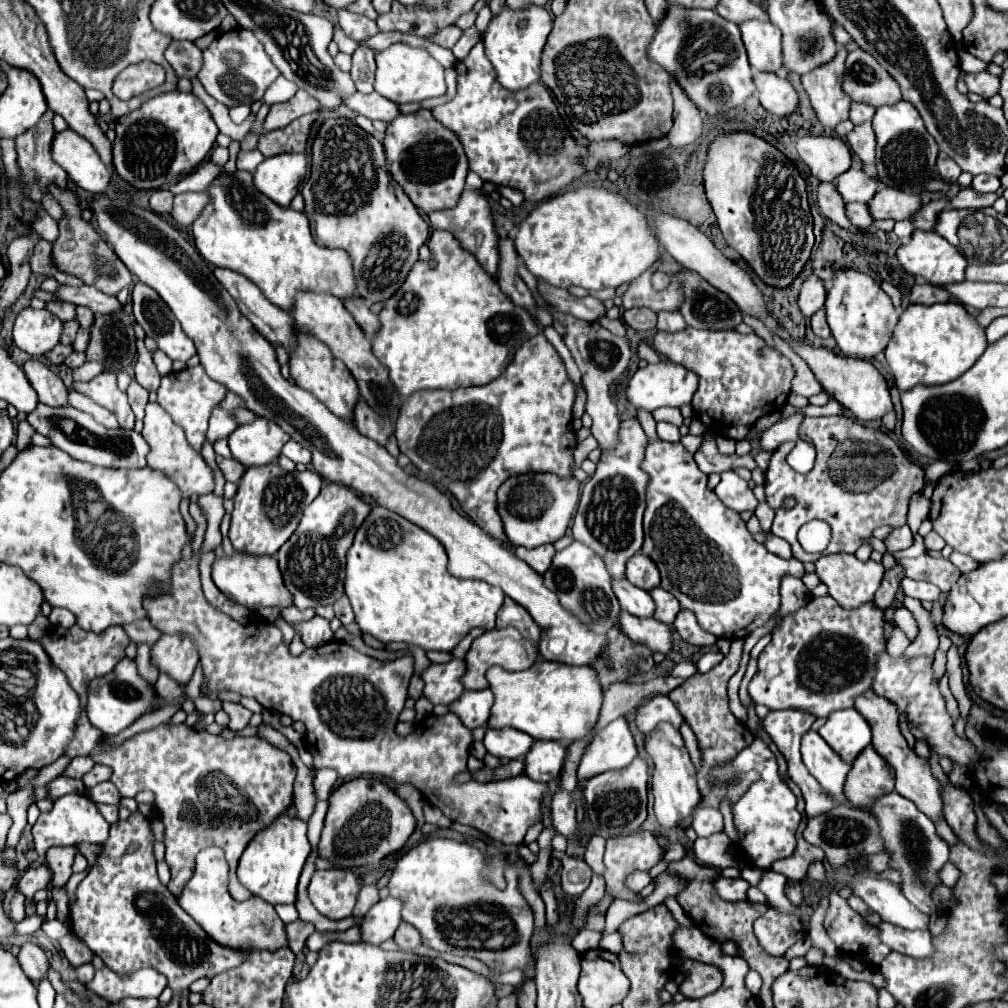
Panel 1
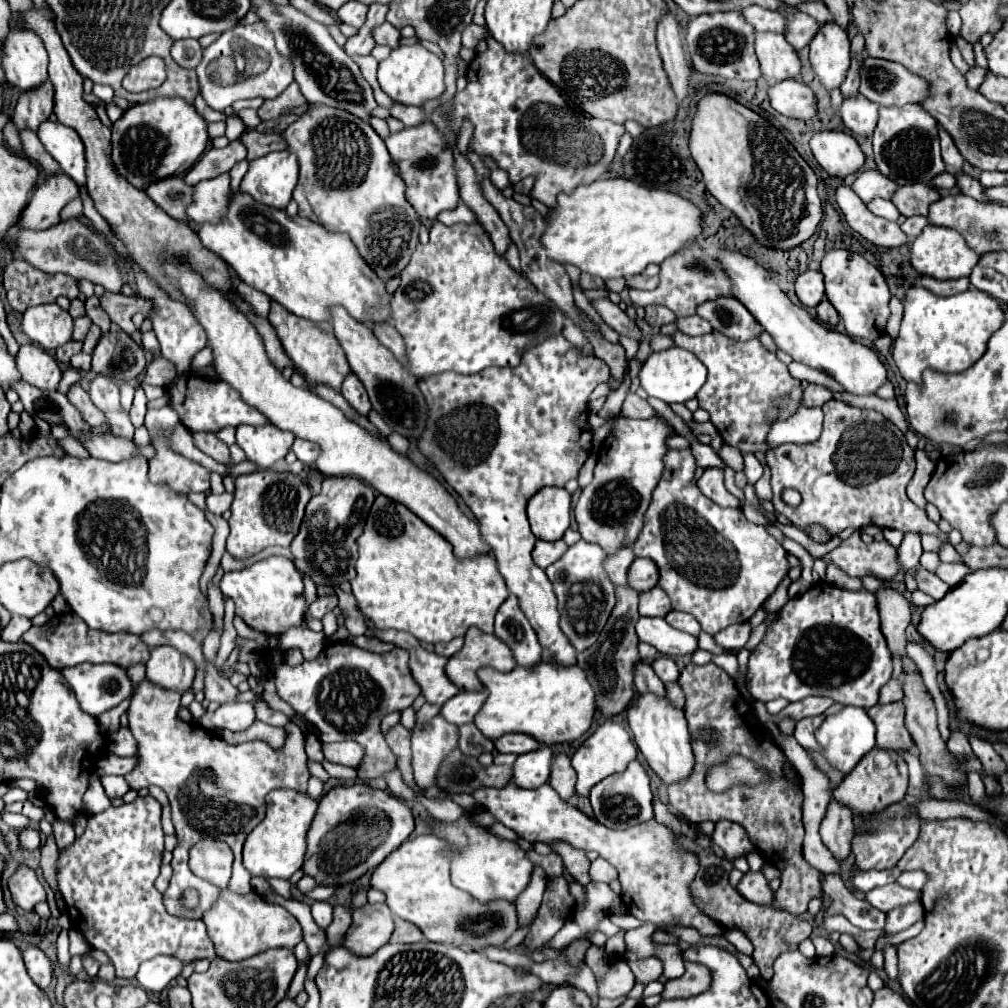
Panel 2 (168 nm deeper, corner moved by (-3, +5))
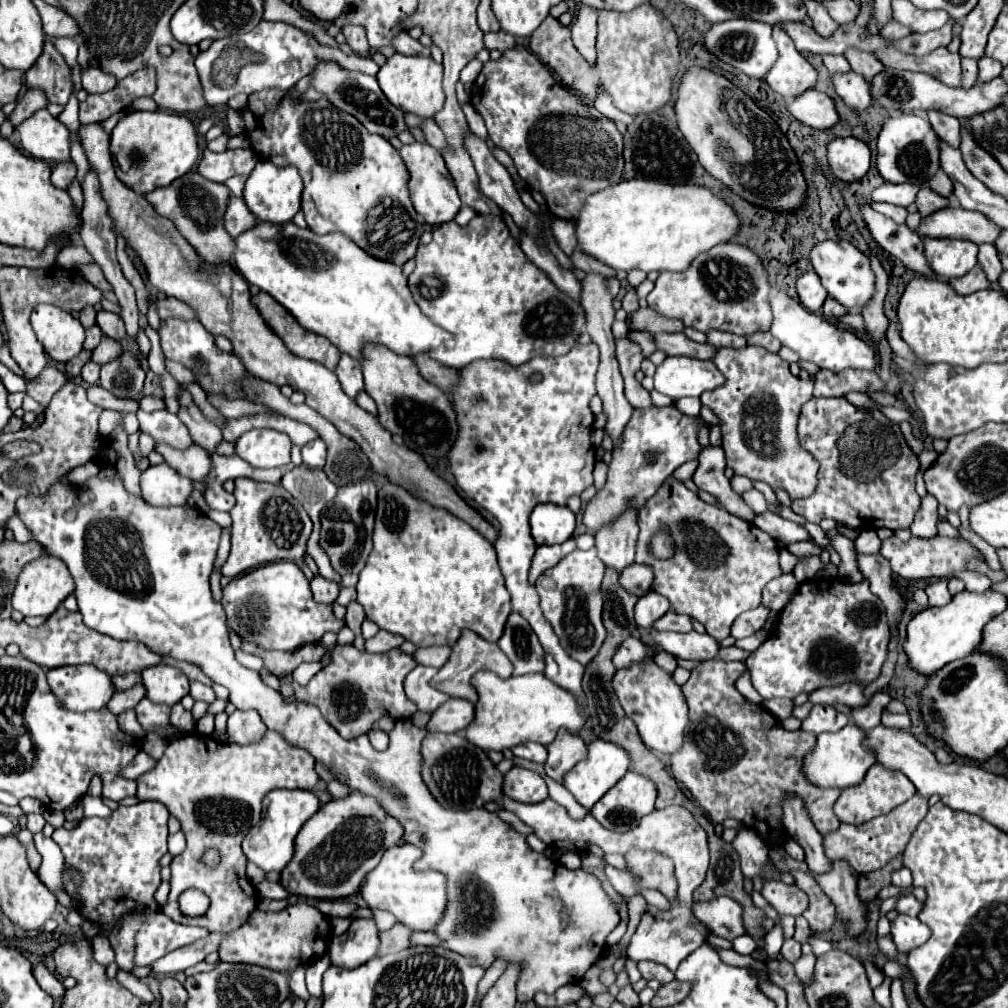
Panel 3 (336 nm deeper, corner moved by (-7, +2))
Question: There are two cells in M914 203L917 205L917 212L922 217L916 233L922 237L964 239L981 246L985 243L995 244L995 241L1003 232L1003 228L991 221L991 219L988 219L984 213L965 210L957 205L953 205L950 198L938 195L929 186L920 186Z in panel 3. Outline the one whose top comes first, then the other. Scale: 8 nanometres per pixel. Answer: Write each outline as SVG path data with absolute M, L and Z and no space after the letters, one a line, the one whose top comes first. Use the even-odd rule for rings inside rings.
M920 186L914 203L917 205L917 212L922 218L931 215L934 211L939 211L939 209L944 209L944 207L952 205L950 198L938 195L929 186Z
M950 205L922 218L916 233L922 237L964 239L981 246L995 244L1003 228L980 211Z

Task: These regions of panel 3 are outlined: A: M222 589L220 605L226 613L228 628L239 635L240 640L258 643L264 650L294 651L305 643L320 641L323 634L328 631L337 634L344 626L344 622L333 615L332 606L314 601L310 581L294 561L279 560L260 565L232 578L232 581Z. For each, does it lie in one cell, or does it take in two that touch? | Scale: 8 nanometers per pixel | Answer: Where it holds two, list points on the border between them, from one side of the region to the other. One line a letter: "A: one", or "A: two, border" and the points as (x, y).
A: one

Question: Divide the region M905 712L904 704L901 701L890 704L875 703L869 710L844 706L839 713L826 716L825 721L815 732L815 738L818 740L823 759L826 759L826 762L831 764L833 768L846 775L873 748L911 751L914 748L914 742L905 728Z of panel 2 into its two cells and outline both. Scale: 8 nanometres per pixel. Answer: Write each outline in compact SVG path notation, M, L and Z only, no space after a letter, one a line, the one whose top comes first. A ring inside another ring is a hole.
M901 702L875 703L867 710L876 727L876 747L887 750L911 751L914 742L905 728L905 708Z
M844 706L839 713L825 717L825 721L816 729L815 738L818 740L823 759L846 775L859 764L863 756L876 748L876 727L864 708Z

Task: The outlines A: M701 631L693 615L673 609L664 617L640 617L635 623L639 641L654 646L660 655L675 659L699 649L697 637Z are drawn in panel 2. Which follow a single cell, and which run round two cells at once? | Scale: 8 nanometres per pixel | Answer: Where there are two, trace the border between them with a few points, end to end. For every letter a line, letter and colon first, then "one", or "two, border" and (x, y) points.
A: two, border (664, 617), (672, 627), (697, 636)

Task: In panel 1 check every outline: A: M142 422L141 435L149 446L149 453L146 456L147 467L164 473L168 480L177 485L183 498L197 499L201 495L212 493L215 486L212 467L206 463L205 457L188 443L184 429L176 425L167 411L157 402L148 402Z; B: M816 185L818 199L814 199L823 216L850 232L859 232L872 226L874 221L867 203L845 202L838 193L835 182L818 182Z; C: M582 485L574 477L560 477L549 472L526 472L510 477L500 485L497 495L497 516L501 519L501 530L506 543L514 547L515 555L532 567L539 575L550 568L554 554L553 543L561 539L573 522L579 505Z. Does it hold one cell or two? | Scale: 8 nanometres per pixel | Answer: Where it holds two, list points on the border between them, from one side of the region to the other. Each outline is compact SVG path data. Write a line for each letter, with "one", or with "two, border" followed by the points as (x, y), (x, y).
A: one
B: two, border (845, 202), (844, 212), (848, 220), (860, 230)
C: two, border (552, 544), (546, 542), (532, 547), (523, 545), (516, 545), (514, 547)

